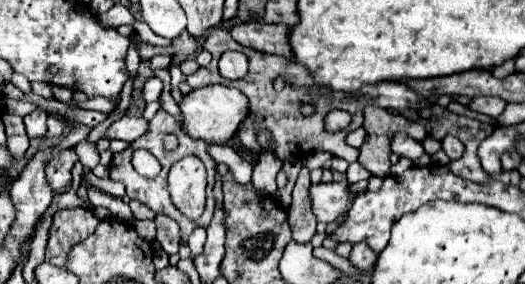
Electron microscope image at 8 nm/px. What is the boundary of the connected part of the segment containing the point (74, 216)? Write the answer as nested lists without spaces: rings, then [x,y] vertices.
[[[72,208],[72,210],[58,210],[52,218],[52,226],[48,232],[48,246],[46,246],[46,262],[66,268],[68,266],[68,252],[80,240],[86,240],[98,226],[98,220],[90,210]]]

